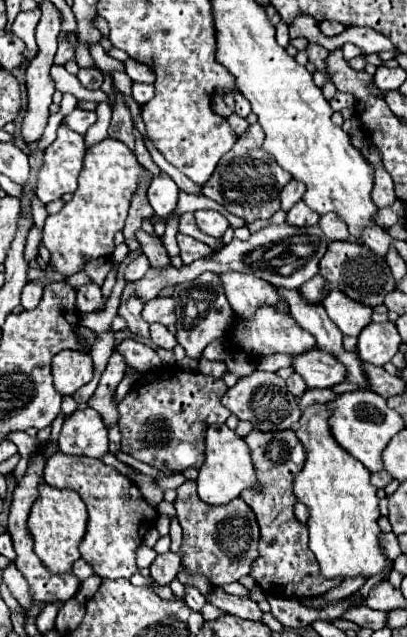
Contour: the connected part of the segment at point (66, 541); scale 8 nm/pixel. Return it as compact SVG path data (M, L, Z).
M40 482L40 494L32 504L28 516L28 530L36 542L34 552L52 574L66 574L80 558L78 544L86 534L86 504L74 490L58 490Z

